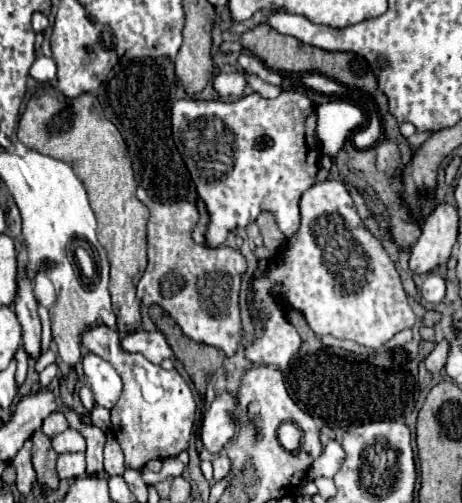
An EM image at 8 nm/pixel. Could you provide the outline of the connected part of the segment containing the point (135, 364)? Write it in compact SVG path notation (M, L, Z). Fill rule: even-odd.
M106 325L86 331L82 337L82 345L90 353L106 359L122 377L124 391L110 413L112 435L124 451L126 467L142 469L150 459L176 457L180 451L188 449L196 403L188 383L178 375L176 369L166 371L160 365L146 361L140 353L122 351L118 333L108 329Z

